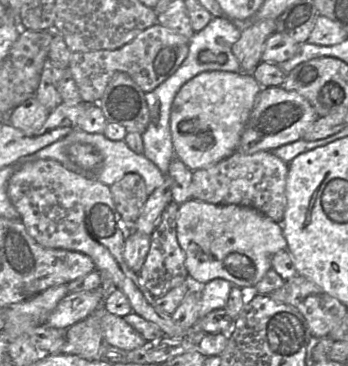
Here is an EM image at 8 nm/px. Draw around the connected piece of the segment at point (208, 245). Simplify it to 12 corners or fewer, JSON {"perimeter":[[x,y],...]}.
{"perimeter":[[193,198],[176,236],[188,282],[250,292],[287,249],[262,212]]}

